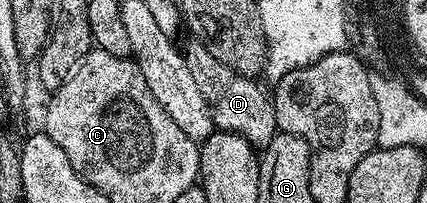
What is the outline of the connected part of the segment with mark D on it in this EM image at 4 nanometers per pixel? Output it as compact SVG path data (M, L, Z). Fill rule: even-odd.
M188 39L187 48L182 49L185 62L189 66L189 74L193 74L193 82L201 89L201 98L211 111L211 117L216 129L221 132L232 132L245 138L256 149L262 150L269 146L277 131L277 118L275 117L275 101L265 89L259 85L258 79L237 74L225 62L213 58L201 41Z

